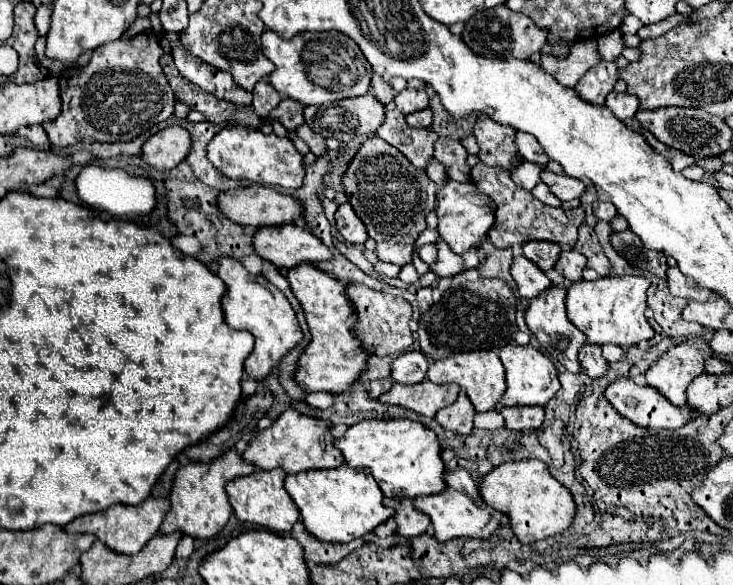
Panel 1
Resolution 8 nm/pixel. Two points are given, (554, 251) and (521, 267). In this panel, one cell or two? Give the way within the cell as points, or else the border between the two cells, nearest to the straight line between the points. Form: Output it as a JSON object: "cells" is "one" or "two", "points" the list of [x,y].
{"cells":"two","points":[[519,251],[528,260],[534,262],[542,272],[545,272]]}

